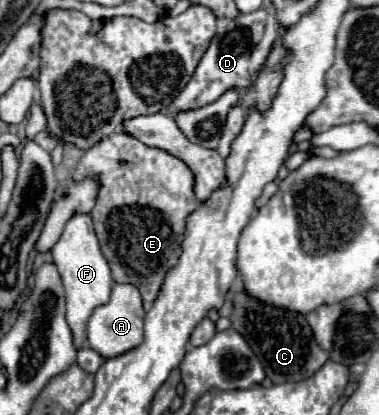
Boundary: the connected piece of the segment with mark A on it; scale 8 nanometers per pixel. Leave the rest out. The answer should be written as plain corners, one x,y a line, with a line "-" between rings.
114,284
108,304
98,306
88,320
88,344
92,350
98,350
102,356
118,356
126,350
132,350
142,342
144,332
144,304
140,290
134,284

